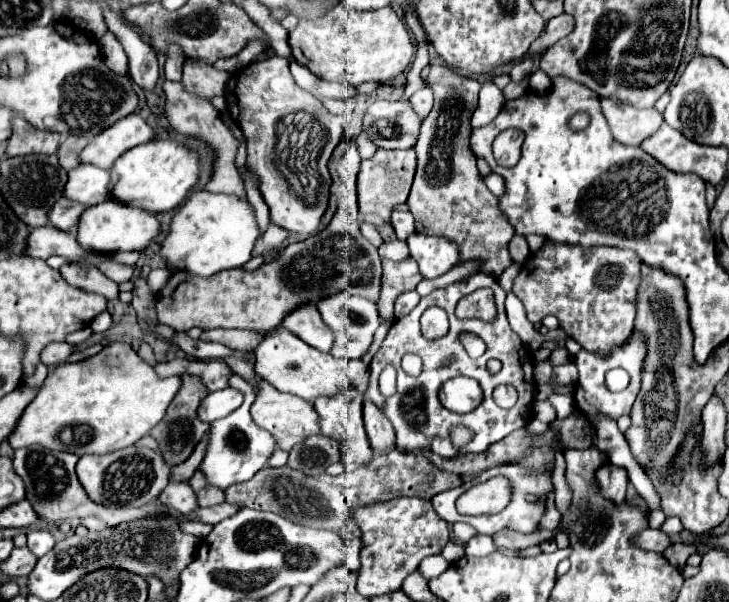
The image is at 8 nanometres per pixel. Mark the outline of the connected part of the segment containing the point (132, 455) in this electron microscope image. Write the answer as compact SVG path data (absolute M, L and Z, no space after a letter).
M125 447L121 451L113 451L109 455L85 455L77 463L77 477L83 485L89 499L101 505L129 505L129 507L141 507L149 501L155 501L159 493L169 483L169 465L163 461L163 457L147 447Z

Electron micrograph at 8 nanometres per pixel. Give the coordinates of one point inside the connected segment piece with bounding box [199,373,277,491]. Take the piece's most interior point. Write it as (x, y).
(236, 449)

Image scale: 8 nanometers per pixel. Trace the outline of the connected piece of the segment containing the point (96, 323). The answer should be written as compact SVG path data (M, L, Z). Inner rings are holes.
M105 311L105 313L101 313L101 315L97 315L95 319L93 319L93 323L90 323L90 327L93 330L93 333L103 333L103 331L107 331L109 327L111 327L111 315Z

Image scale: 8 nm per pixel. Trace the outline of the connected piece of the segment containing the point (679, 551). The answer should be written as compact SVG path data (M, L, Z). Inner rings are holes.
M677 543L677 545L667 547L667 549L663 551L663 555L665 555L665 559L667 559L673 567L683 567L683 565L685 565L685 561L687 561L687 557L689 557L693 551L695 551L695 547L693 547L693 545Z

